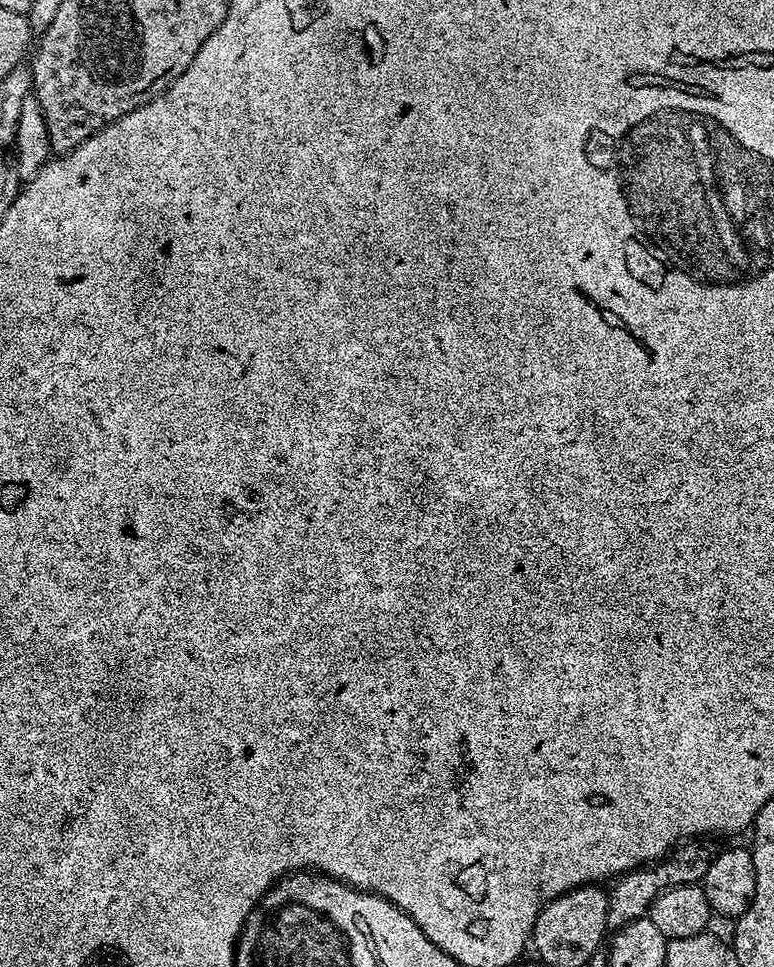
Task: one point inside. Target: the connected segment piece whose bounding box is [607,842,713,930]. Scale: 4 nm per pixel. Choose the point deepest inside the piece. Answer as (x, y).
(628, 900)

